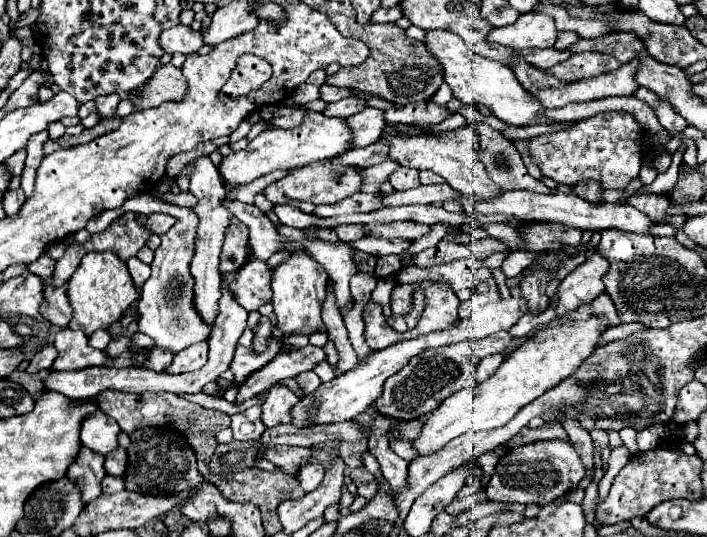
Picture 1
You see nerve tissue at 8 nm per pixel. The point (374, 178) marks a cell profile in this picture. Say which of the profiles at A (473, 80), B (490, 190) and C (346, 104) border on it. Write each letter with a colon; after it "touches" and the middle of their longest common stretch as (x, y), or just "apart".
A: apart
B: touches (393, 161)
C: apart

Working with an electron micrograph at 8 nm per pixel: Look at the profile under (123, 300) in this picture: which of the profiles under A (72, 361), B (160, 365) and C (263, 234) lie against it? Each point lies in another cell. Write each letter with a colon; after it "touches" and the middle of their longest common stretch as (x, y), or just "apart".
A: touches (79, 330)
B: apart
C: apart

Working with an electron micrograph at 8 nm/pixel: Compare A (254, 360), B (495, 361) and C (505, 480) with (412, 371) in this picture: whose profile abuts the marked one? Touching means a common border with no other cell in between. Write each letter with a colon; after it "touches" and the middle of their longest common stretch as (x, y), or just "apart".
A: apart
B: touches (475, 371)
C: apart

